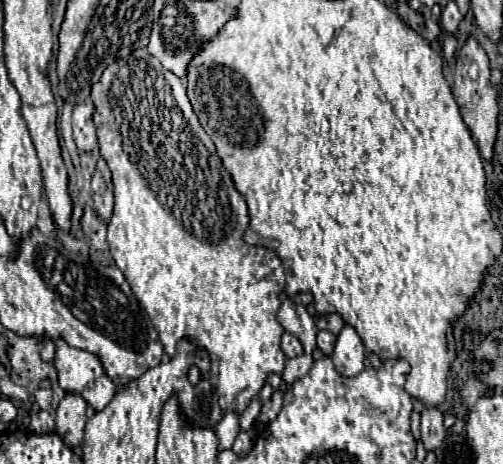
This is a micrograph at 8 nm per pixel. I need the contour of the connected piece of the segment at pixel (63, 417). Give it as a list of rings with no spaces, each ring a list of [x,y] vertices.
[[[66,394],[56,408],[56,430],[58,436],[62,436],[62,442],[68,448],[76,448],[84,440],[84,426],[86,426],[86,408],[88,404],[76,396],[76,394]]]

